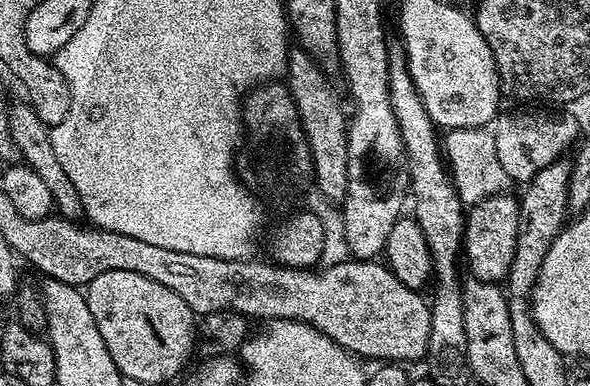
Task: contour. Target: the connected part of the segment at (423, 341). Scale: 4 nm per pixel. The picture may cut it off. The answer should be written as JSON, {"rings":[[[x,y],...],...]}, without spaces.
{"rings":[[[126,235],[116,236],[115,239],[115,267],[119,271],[131,271],[131,273],[139,273],[143,277],[147,277],[163,287],[167,287],[169,291],[176,293],[180,299],[187,303],[194,316],[204,317],[206,315],[221,315],[224,313],[242,315],[246,319],[265,319],[264,321],[276,321],[278,319],[293,319],[298,325],[309,324],[315,331],[323,333],[331,341],[335,341],[335,345],[342,347],[344,351],[348,351],[354,357],[365,359],[381,359],[377,361],[388,361],[398,365],[409,365],[412,359],[424,360],[429,354],[429,338],[431,337],[431,313],[429,312],[430,304],[427,302],[426,296],[421,291],[412,291],[407,289],[407,285],[403,285],[403,281],[399,281],[399,277],[395,277],[395,273],[391,273],[384,262],[381,261],[348,261],[349,263],[337,263],[334,267],[329,267],[326,271],[317,271],[321,269],[278,269],[276,266],[268,267],[267,264],[259,262],[259,259],[252,260],[225,260],[211,257],[199,257],[197,254],[179,253],[178,251],[165,250],[161,246],[149,245],[145,241],[139,241],[138,238],[127,237]]]}

